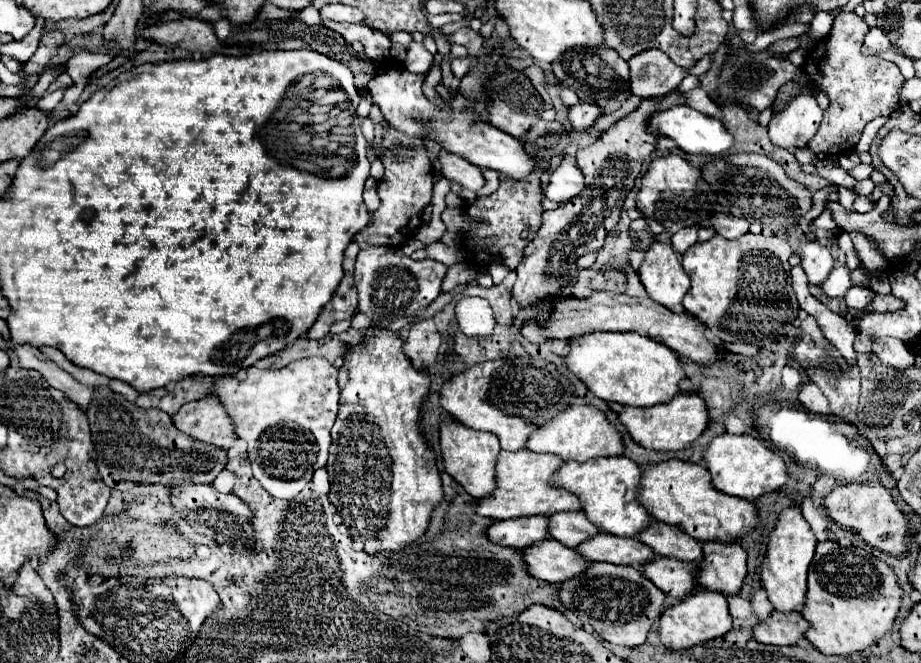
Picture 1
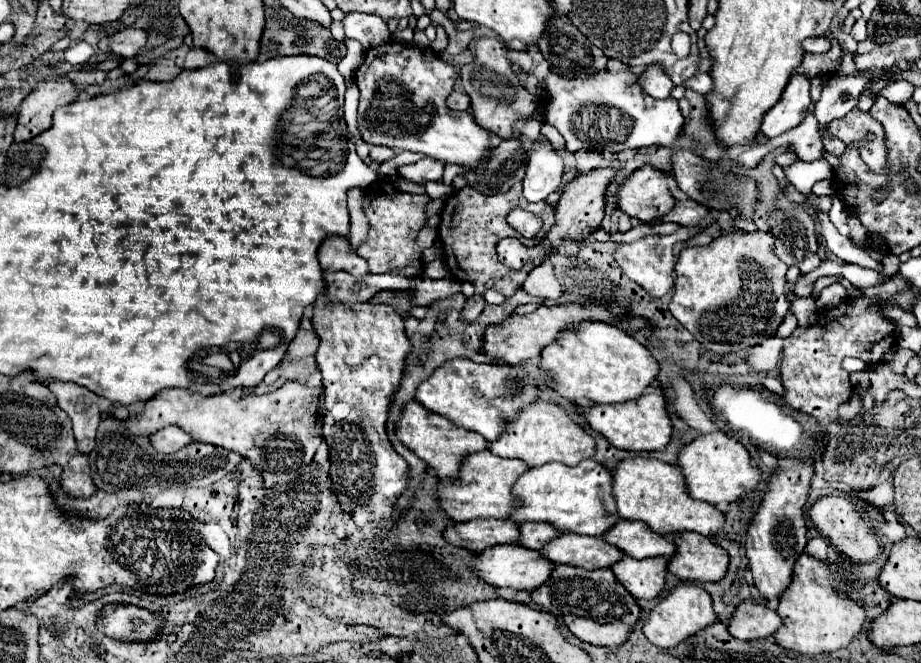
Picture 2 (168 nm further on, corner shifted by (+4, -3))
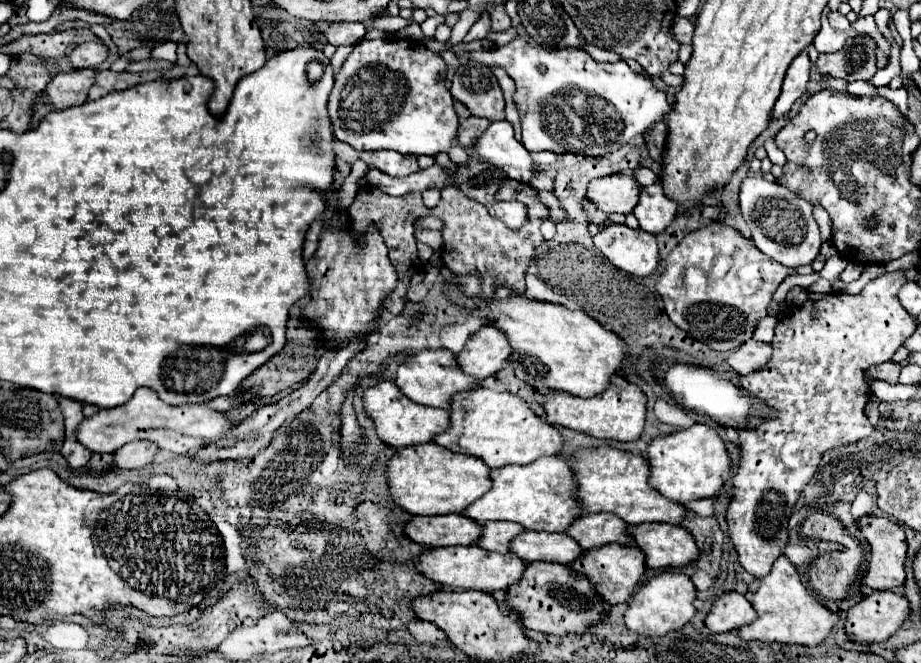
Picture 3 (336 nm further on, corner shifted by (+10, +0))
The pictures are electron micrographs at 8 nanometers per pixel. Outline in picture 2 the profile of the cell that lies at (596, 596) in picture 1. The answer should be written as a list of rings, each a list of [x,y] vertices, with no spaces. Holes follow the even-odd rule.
[[[554,565],[550,579],[532,591],[532,601],[548,613],[560,617],[568,631],[584,643],[618,647],[630,635],[632,625],[640,617],[636,599],[616,581],[610,569],[586,571],[572,565]]]

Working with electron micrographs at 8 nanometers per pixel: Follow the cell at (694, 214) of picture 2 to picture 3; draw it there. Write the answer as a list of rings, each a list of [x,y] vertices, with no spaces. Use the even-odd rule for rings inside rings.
[[[652,184],[642,188],[640,202],[634,208],[634,216],[640,222],[640,228],[650,234],[664,232],[676,218],[678,204],[670,200],[664,194],[664,188],[660,184]]]

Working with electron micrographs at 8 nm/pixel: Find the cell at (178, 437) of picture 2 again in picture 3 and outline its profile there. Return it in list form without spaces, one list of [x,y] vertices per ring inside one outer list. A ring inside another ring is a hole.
[[[148,440],[130,442],[130,444],[124,444],[120,450],[116,450],[114,466],[128,468],[128,470],[144,468],[146,464],[150,464],[154,460],[156,452],[160,452],[160,448],[156,444],[150,444]]]

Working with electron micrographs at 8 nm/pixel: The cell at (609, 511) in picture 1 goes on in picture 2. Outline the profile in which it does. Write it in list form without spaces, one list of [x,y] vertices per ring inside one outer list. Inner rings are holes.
[[[584,459],[574,467],[562,463],[546,463],[542,467],[534,467],[524,471],[514,489],[516,509],[510,513],[510,521],[538,521],[550,523],[560,533],[578,533],[578,535],[594,535],[602,537],[608,527],[618,523],[618,515],[614,513],[612,491],[612,475],[608,469],[594,459]]]

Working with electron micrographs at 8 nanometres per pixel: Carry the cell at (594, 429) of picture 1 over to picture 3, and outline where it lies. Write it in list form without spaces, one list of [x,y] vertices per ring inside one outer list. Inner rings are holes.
[[[454,396],[450,408],[450,428],[434,442],[460,454],[482,458],[490,468],[506,464],[530,464],[542,456],[560,454],[564,438],[556,426],[534,414],[520,396]]]

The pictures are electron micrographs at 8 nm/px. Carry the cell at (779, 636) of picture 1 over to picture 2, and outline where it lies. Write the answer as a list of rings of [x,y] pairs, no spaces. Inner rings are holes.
[[[742,601],[732,617],[728,619],[728,631],[736,639],[760,639],[770,637],[780,627],[780,617],[776,611],[760,603]]]

